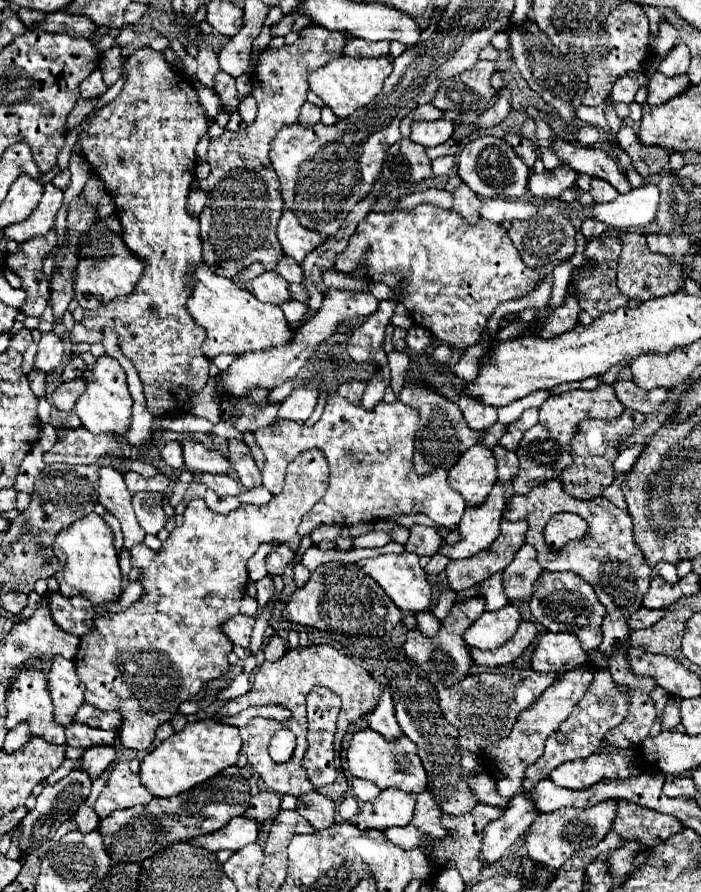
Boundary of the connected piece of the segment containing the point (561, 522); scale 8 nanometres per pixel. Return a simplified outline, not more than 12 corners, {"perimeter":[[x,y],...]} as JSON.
{"perimeter":[[555,513],[545,527],[545,543],[561,551],[587,535],[575,513]]}

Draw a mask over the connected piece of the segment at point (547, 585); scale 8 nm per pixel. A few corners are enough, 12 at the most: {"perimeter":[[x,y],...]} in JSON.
{"perimeter":[[543,571],[529,607],[549,631],[603,639],[605,607],[575,573]]}

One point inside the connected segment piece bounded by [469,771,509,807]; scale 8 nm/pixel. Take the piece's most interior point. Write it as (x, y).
(482, 786)

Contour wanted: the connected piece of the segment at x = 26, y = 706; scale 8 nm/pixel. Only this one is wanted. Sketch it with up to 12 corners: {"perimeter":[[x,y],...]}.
{"perimeter":[[25,665],[7,689],[7,729],[65,745],[43,669]]}

